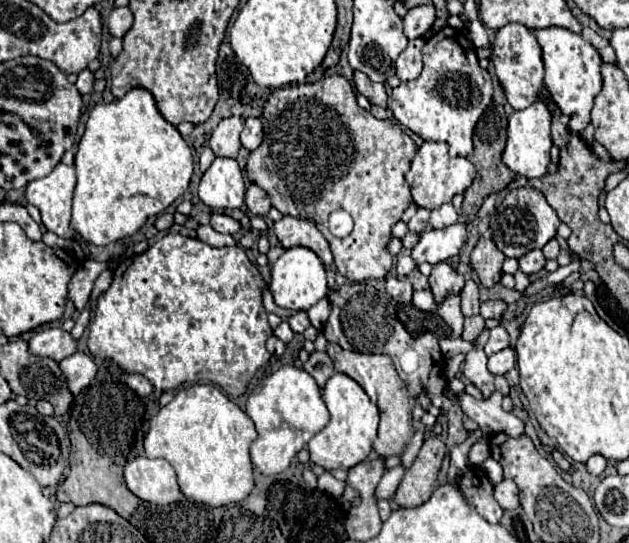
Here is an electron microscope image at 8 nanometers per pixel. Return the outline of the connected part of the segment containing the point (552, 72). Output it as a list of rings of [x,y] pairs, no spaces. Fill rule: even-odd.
[[[547,27],[547,29],[537,29],[533,33],[541,45],[541,57],[545,65],[545,85],[553,101],[559,105],[559,109],[571,119],[567,123],[567,129],[571,129],[571,133],[581,135],[591,121],[589,113],[593,109],[593,99],[603,85],[601,69],[599,69],[601,55],[581,35],[563,27]]]

